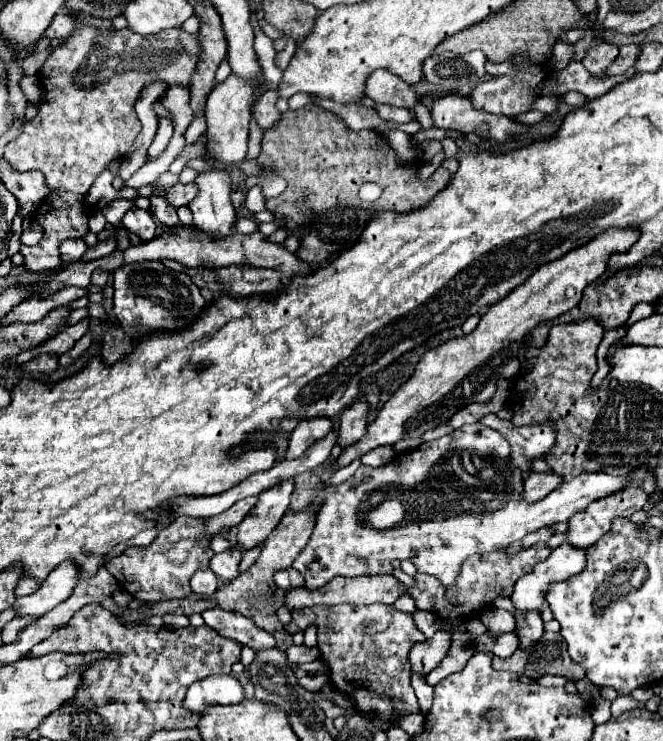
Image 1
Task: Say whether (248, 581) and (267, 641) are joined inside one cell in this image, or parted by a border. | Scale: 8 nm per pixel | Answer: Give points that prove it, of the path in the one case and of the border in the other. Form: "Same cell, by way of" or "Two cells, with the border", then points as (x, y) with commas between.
Two cells, with the border (249, 618), (259, 628), (273, 635), (273, 638), (276, 640), (276, 647)

